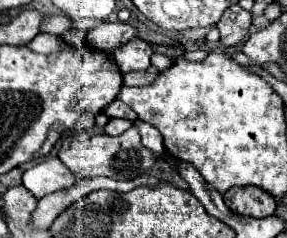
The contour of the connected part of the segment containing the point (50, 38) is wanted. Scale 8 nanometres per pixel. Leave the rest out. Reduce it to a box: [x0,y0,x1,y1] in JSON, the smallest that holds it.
[27,33,63,55]

